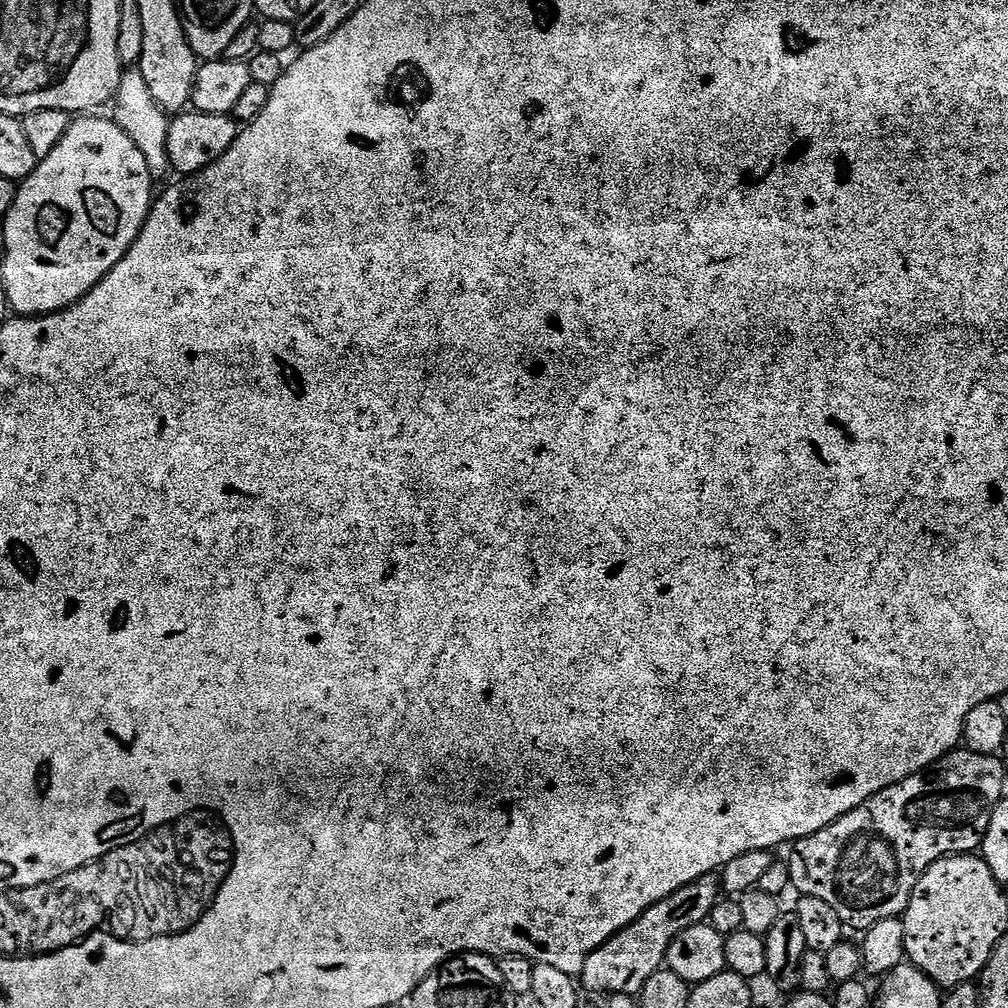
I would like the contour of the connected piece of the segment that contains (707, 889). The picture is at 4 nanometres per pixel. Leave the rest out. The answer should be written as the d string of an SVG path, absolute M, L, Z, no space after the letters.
M713 874L674 890L674 894L647 908L633 924L628 924L590 954L586 969L589 990L635 997L642 990L642 986L646 986L650 974L665 967L670 942L674 942L674 938L682 934L682 930L705 923L720 899L722 880L719 875Z

